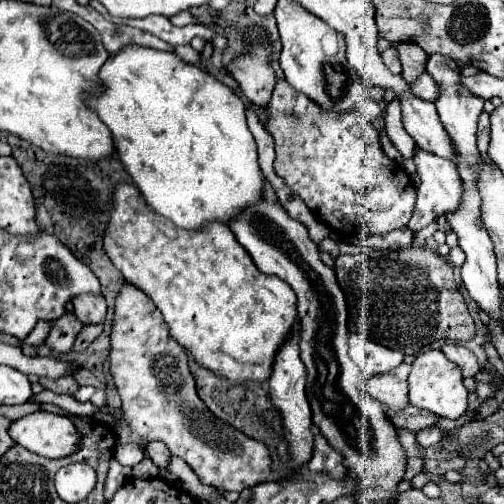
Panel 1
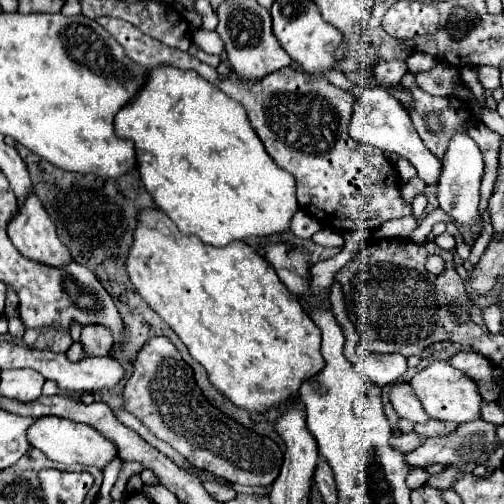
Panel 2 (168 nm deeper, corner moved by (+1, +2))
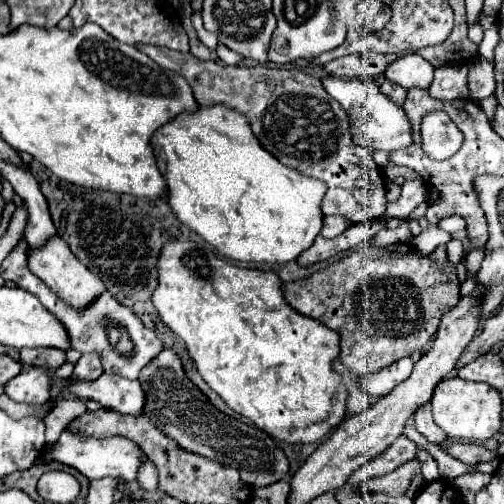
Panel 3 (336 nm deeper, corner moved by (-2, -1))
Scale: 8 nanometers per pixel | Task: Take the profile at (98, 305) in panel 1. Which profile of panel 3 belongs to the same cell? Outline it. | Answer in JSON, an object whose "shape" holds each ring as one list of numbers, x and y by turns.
{"shape":[[92,351,92,353,86,353,86,355,82,355,78,359,72,377,78,377,78,379,96,379,102,373,104,373,104,369,102,369,102,361,100,361,100,353]]}

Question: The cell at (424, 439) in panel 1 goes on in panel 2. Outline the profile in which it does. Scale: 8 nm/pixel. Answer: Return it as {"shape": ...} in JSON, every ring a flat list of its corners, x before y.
{"shape":[[397,432,397,434,393,434,393,438,389,440,389,444,393,444,393,448,397,448,397,450,403,452,403,454,417,450,423,442,425,442,425,438,419,436,419,434,415,434,415,432]]}

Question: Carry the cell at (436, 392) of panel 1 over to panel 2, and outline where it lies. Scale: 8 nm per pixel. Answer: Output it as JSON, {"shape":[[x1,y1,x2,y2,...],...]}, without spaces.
{"shape":[[435,360,429,366,425,366,423,370,419,370,415,374,415,378,411,380,411,388,417,394,417,398,421,400,429,418,433,418,433,420,451,420,457,424,481,420,483,398,479,394,475,380,465,376,463,372,457,372,457,368,453,368,445,360]]}

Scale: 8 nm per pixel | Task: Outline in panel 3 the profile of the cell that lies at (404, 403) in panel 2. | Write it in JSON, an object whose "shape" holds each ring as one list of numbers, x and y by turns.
{"shape":[[426,403,424,407,420,407,414,413,414,421,416,421,416,429,430,441,430,443,440,443,440,439,446,439,444,433,440,431,440,427,434,423,432,413,430,413,430,403]]}

